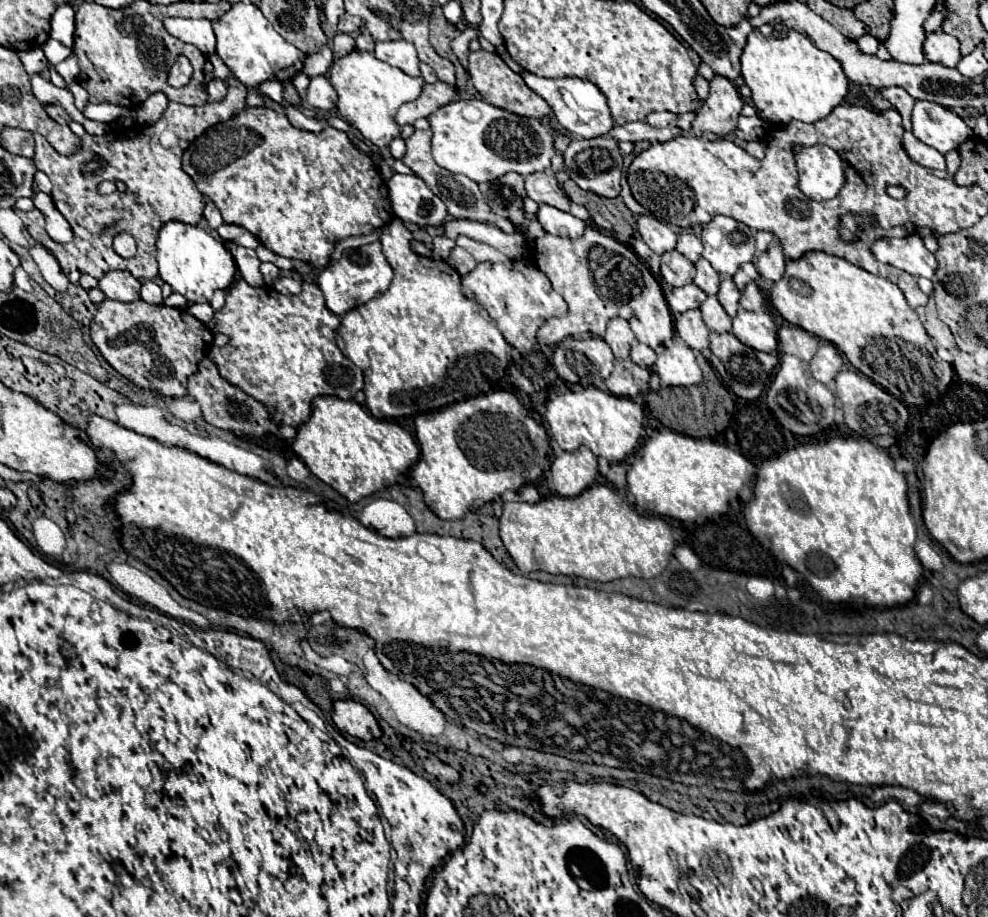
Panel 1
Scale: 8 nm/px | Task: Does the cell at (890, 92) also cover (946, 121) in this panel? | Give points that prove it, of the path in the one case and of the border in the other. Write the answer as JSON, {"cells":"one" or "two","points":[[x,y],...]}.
{"cells":"two","points":[[911,130],[911,117],[913,114],[914,104],[916,103],[916,100]]}

